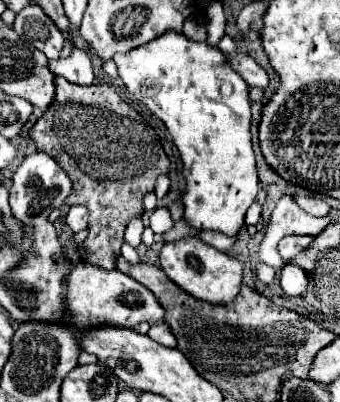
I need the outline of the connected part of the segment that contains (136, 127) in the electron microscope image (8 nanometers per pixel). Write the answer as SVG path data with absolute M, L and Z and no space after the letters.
M55 77L55 101L51 107L37 119L37 123L29 129L29 137L33 139L37 151L51 155L61 169L71 177L73 191L65 204L85 205L89 209L89 235L81 243L85 255L81 255L83 263L115 269L115 249L123 245L123 233L131 217L143 213L141 199L145 193L153 191L153 183L159 175L167 175L169 159L161 147L157 133L149 127L149 123L129 105L109 84L92 84L79 91L77 85L63 81L63 77Z

